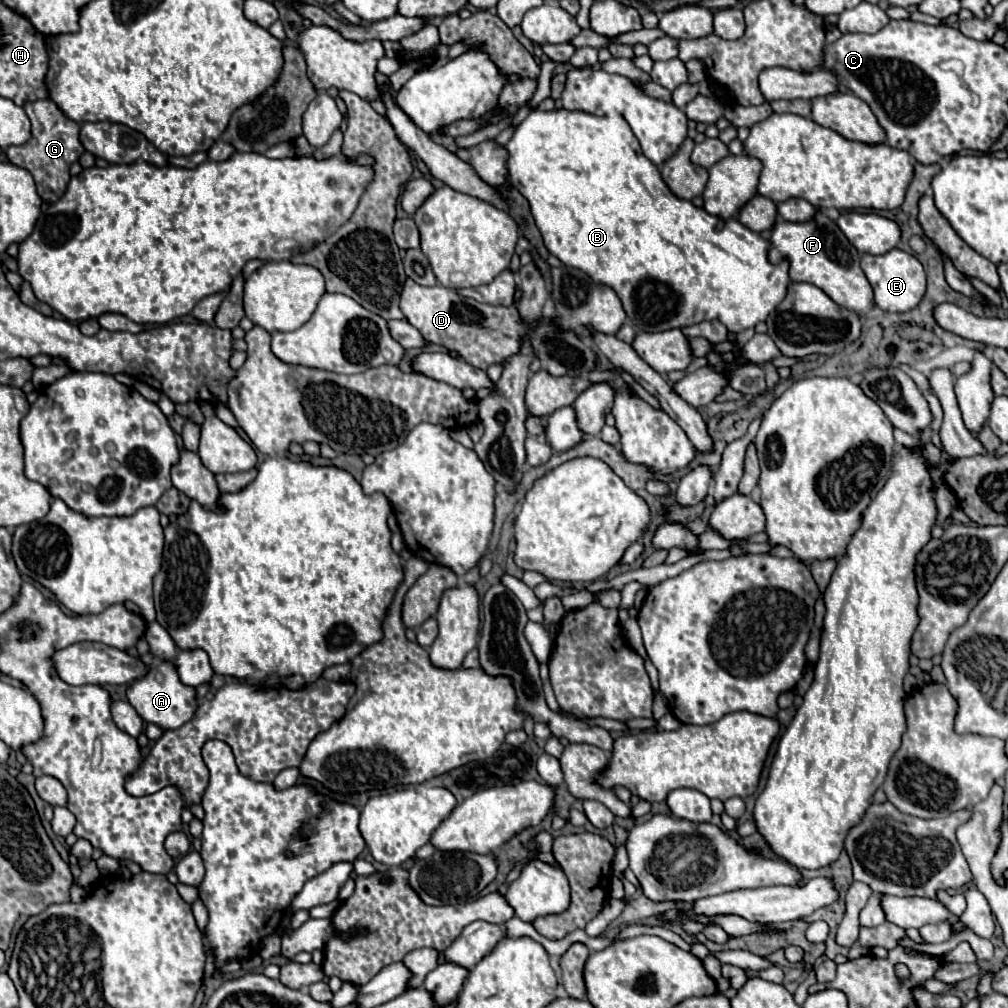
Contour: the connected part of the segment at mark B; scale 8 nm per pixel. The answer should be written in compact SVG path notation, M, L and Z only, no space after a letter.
M561 109L561 111L531 111L529 117L519 123L515 135L511 137L511 141L505 147L509 151L507 167L509 167L511 183L529 201L535 223L537 223L541 235L543 235L543 241L545 241L547 249L551 251L551 255L555 255L559 261L563 261L569 267L585 271L587 275L591 275L591 279L595 283L611 287L617 293L617 297L621 299L623 309L625 309L627 317L635 323L637 331L653 333L653 331L683 329L683 327L689 327L689 325L695 325L695 323L701 323L701 321L719 319L729 331L741 333L749 327L755 327L759 321L765 321L767 315L785 297L787 285L789 285L789 263L781 261L777 265L771 265L767 261L769 241L763 239L761 233L755 233L755 231L747 229L737 219L723 221L721 229L719 229L719 217L707 213L703 207L695 207L691 201L685 201L685 199L679 199L677 195L673 195L673 191L661 179L659 169L643 155L637 137L633 135L631 127L625 123L623 117L609 119L609 117L597 117L597 115L591 115L591 113L567 111L567 109Z

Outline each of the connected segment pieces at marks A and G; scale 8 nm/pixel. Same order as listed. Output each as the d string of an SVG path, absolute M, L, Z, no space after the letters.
M155 661L149 667L149 673L127 689L127 699L145 723L155 723L161 729L179 729L183 723L187 723L195 715L199 705L195 689L185 687L181 683L175 671L175 665L169 661Z
M39 99L39 101L29 101L23 105L27 117L31 119L31 139L19 147L9 147L5 153L13 165L19 165L27 169L35 183L37 183L37 193L45 203L55 203L61 199L65 193L65 187L71 179L69 167L83 155L83 145L79 141L79 123L67 119L61 109L51 101L51 99Z

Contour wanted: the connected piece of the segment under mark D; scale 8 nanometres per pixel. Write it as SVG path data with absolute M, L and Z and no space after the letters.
M407 279L401 293L401 311L405 319L421 331L427 343L443 345L449 351L459 353L461 359L465 359L469 365L487 369L489 365L505 363L511 355L515 355L521 347L521 337L529 331L517 313L519 297L521 291L517 291L515 303L511 307L497 307L461 297L457 289L447 289L441 285L423 287L413 279Z

